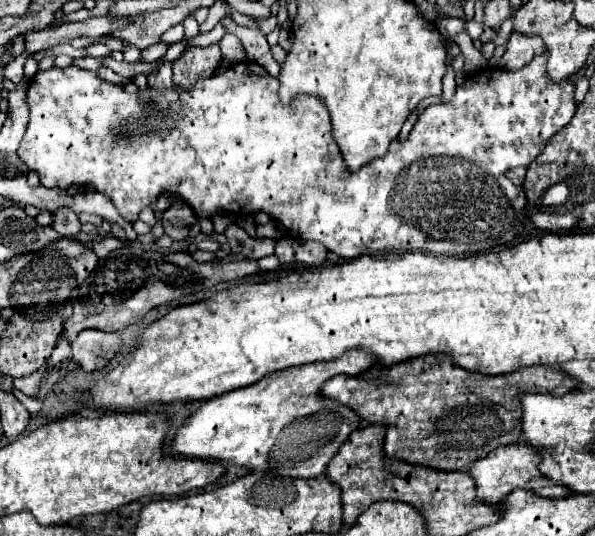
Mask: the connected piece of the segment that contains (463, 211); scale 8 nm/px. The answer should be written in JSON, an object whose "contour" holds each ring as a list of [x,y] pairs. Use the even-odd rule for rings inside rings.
{"contour":[[[546,52],[536,56],[530,64],[526,64],[522,70],[516,70],[516,72],[502,70],[502,68],[482,70],[482,72],[468,76],[466,82],[456,88],[456,94],[450,102],[446,102],[446,104],[442,102],[442,104],[434,104],[434,106],[426,108],[420,114],[420,118],[418,118],[414,130],[410,132],[408,140],[404,140],[404,142],[394,140],[384,158],[374,158],[368,164],[364,164],[360,170],[352,172],[344,164],[340,148],[338,148],[336,142],[334,142],[334,150],[332,150],[330,112],[326,112],[326,104],[322,104],[322,100],[318,100],[318,96],[294,96],[294,100],[284,106],[280,102],[280,96],[278,96],[278,78],[272,78],[256,62],[244,60],[244,62],[234,64],[232,68],[228,68],[222,74],[201,78],[186,95],[186,100],[184,100],[184,96],[178,90],[158,92],[158,90],[148,88],[144,92],[138,92],[138,96],[134,96],[134,94],[128,94],[122,86],[100,80],[96,76],[96,72],[82,70],[82,68],[76,68],[76,66],[70,66],[70,68],[56,68],[54,66],[50,70],[38,70],[36,76],[30,80],[30,88],[28,88],[30,124],[28,124],[28,130],[24,134],[22,144],[18,148],[18,156],[20,156],[20,160],[26,162],[26,166],[30,170],[38,172],[40,184],[44,188],[66,190],[74,184],[94,186],[100,194],[108,196],[114,202],[114,206],[118,208],[118,212],[130,222],[136,222],[138,212],[144,206],[148,206],[152,200],[156,200],[162,192],[170,192],[170,194],[184,198],[200,218],[208,218],[216,210],[228,210],[232,214],[252,214],[252,212],[266,212],[270,216],[274,214],[274,220],[278,220],[284,228],[288,228],[288,232],[294,238],[316,240],[316,242],[324,244],[326,250],[336,252],[340,258],[346,258],[346,260],[356,258],[356,256],[370,252],[370,250],[406,250],[406,252],[420,250],[420,252],[432,252],[432,254],[446,254],[448,252],[448,254],[458,256],[458,254],[482,252],[482,250],[490,250],[490,248],[496,248],[496,246],[504,246],[504,244],[510,244],[514,238],[520,236],[520,232],[524,230],[524,222],[526,222],[526,194],[524,194],[524,188],[522,188],[526,168],[542,152],[542,146],[548,144],[548,140],[554,136],[554,132],[558,132],[564,124],[570,122],[570,118],[574,116],[576,106],[578,106],[576,100],[574,100],[574,82],[570,78],[566,78],[558,84],[550,80],[550,76],[546,72]],[[152,96],[178,96],[178,100],[162,108],[162,106],[154,104]],[[172,108],[178,112],[176,116],[182,116],[182,118],[172,120],[172,128],[156,126],[156,122],[164,114],[168,114],[168,112],[174,114]]]}

